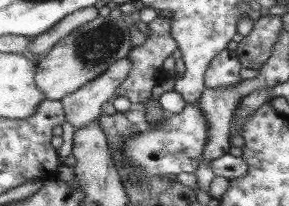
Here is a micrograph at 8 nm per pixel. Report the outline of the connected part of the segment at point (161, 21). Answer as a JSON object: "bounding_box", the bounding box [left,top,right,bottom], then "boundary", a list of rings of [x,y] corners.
{"bounding_box":[112,16,179,109],"boundary":[[[156,16],[156,18],[148,24],[148,33],[146,40],[140,46],[133,46],[132,50],[127,53],[128,60],[131,64],[130,72],[127,74],[125,81],[115,90],[112,98],[126,97],[132,104],[131,109],[142,107],[157,93],[157,84],[163,83],[168,79],[165,71],[162,69],[166,57],[170,57],[176,49],[179,49],[174,37],[172,37],[172,19]]]}

